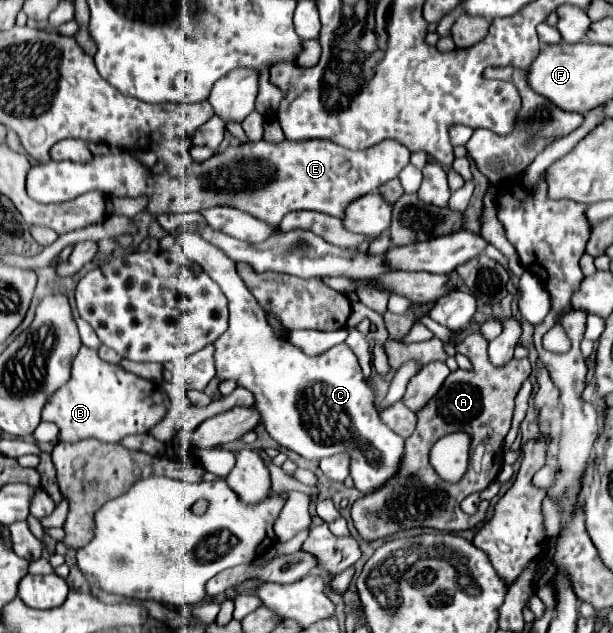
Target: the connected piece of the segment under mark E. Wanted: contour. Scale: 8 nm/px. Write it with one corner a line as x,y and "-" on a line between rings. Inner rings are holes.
174,137
164,143
164,163
166,171
154,175
128,151
92,155
88,163
50,161
46,165
34,165
28,171
26,191
38,203
64,203
88,191
132,199
146,195
146,211
154,217
164,213
200,213
216,205
226,205
278,227
286,213
298,209
344,217
344,205
364,193
378,191
380,185
394,179
410,163
410,151
396,141
382,141
366,151
348,151
328,139
284,139
280,143
262,139
230,145
210,159
196,163
190,157
188,143

